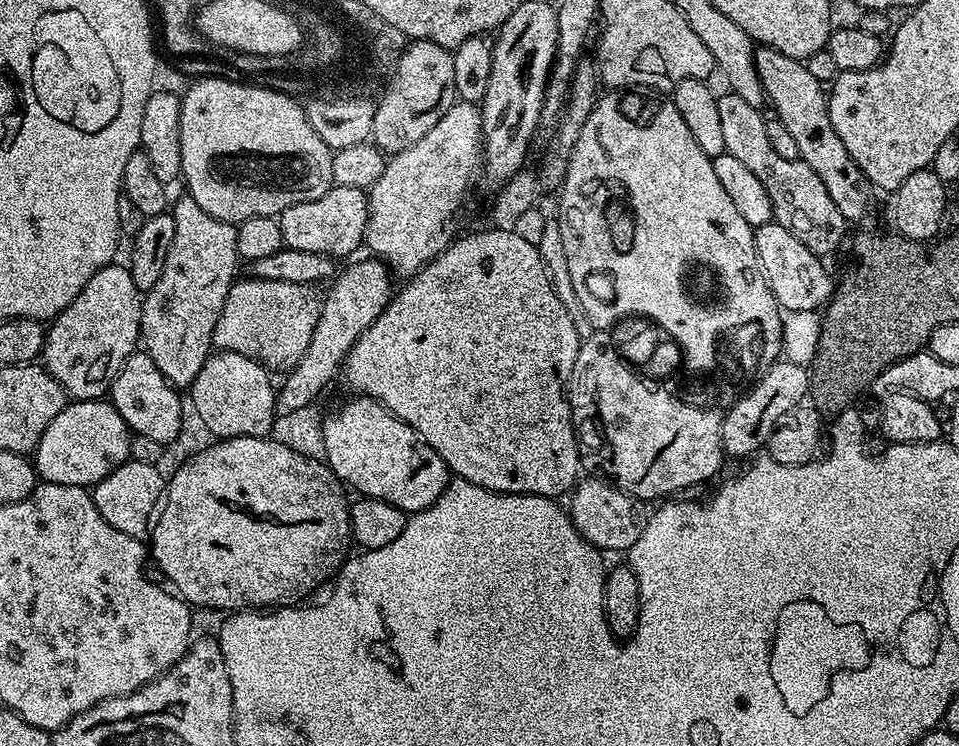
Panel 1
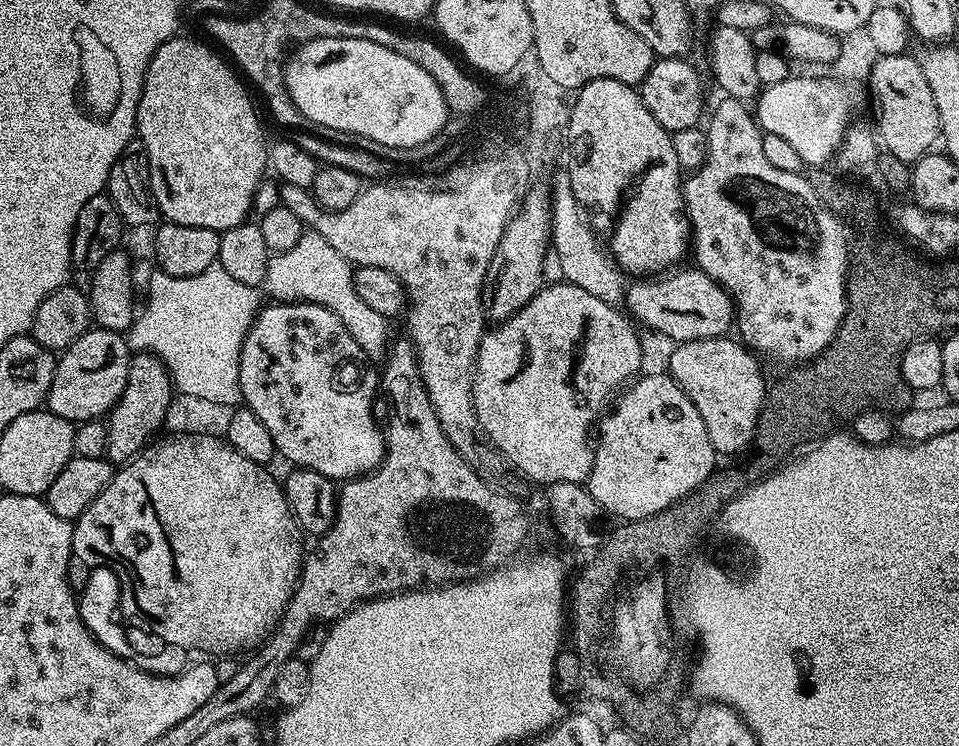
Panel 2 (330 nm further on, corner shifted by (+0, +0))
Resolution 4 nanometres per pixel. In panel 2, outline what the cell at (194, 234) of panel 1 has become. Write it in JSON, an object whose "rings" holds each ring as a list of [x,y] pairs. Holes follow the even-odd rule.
{"rings":[[[151,352],[135,353],[128,367],[126,386],[122,390],[118,402],[106,417],[108,426],[107,459],[111,460],[113,465],[127,464],[141,450],[148,447],[150,441],[157,435],[155,432],[164,428],[166,410],[170,406],[173,395],[172,379],[164,363]]]}

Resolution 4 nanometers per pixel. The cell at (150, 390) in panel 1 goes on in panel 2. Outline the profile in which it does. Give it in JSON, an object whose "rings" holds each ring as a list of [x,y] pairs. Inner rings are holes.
{"rings":[[[99,326],[89,327],[69,348],[59,353],[48,391],[47,411],[73,422],[107,417],[126,386],[132,357],[127,339],[121,333]]]}

